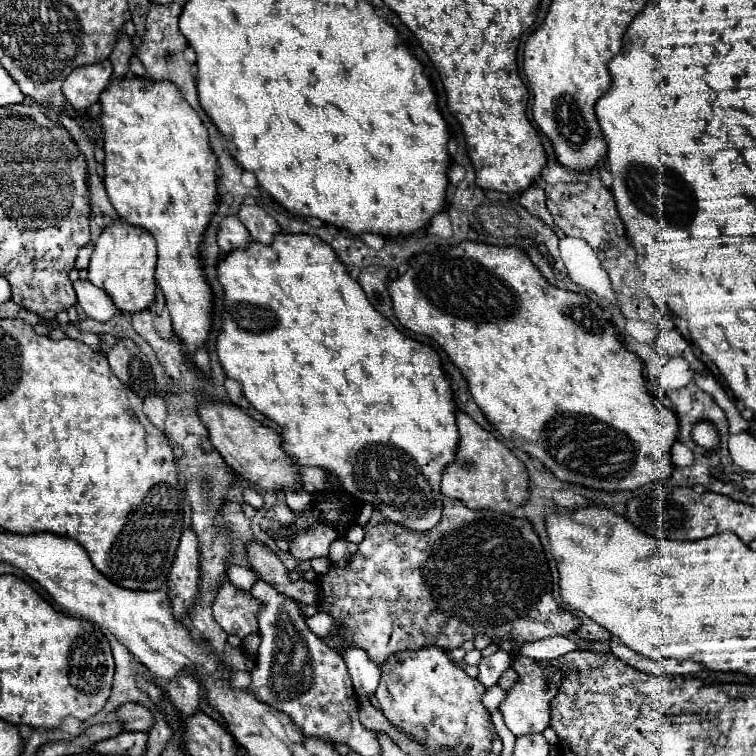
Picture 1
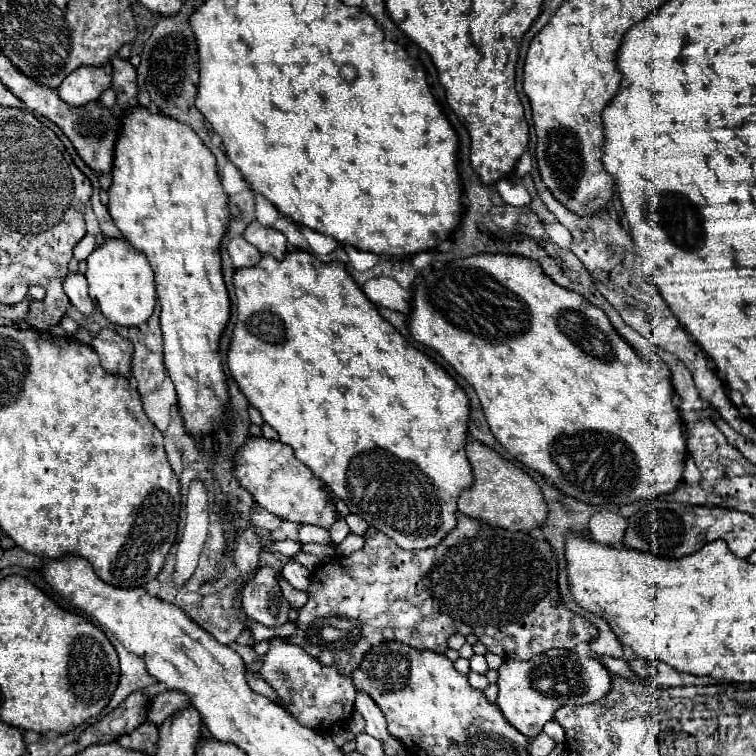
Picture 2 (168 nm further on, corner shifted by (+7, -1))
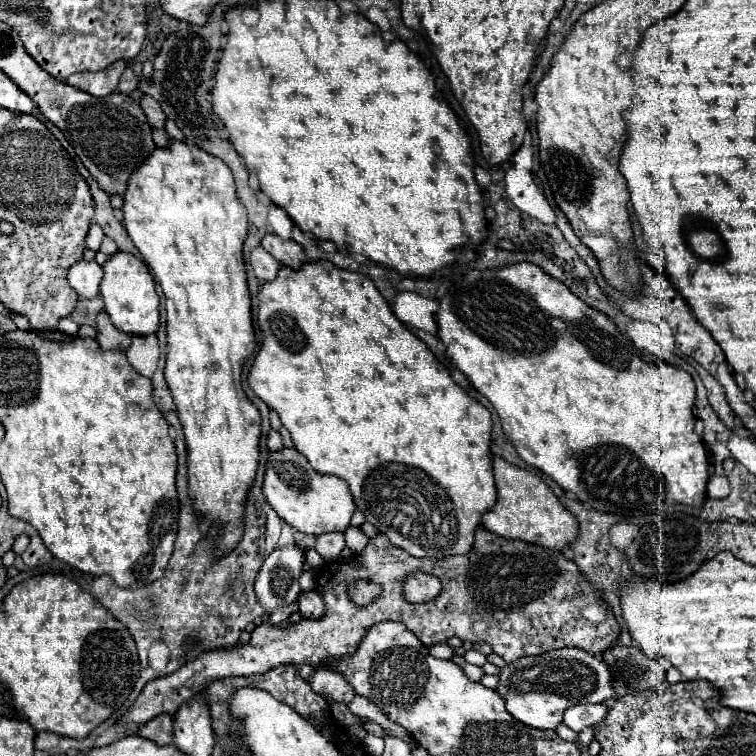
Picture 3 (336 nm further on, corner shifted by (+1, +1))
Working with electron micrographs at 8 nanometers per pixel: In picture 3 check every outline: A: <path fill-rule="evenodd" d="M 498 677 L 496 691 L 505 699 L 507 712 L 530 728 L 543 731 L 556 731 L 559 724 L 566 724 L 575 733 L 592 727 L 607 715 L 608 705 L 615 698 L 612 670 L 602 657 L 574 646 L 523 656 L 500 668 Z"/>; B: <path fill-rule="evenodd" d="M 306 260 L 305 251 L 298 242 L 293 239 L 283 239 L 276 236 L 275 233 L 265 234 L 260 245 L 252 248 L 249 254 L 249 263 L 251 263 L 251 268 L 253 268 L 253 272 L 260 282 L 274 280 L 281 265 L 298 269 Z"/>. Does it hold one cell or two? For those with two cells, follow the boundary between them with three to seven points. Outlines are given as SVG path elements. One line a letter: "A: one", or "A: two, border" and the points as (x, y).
A: two, border (608, 704), (600, 702), (571, 705), (562, 714), (562, 723)
B: two, border (259, 245), (266, 249), (281, 264)

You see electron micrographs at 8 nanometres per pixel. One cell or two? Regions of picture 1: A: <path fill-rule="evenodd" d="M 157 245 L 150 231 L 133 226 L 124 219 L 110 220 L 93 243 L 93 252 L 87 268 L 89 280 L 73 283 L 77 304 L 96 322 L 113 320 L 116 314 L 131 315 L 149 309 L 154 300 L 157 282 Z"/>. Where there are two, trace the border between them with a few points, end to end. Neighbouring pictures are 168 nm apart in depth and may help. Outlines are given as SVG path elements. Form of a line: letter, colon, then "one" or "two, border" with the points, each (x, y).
A: two, border (88, 280), (102, 289), (121, 312)

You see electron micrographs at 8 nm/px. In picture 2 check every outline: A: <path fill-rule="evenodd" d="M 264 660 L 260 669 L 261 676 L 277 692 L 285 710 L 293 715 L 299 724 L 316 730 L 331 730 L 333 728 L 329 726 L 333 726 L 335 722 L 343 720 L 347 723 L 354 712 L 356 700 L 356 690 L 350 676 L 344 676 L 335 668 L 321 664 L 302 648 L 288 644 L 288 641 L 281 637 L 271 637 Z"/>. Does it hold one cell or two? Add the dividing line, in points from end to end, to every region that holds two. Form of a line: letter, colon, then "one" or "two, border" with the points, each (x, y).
A: one

